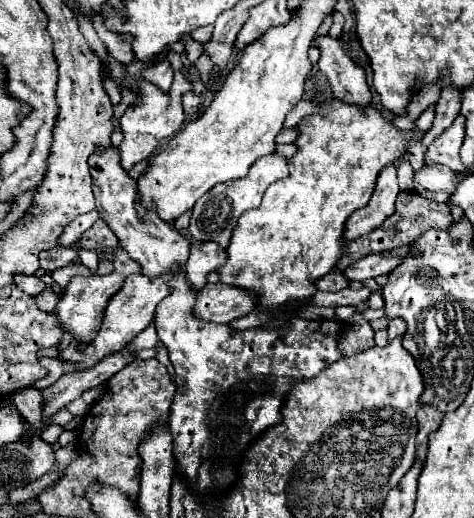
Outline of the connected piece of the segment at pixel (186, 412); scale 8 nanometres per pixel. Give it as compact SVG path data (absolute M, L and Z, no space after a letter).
M110 145L108 149L96 147L96 151L88 157L88 167L92 175L92 191L98 203L100 219L108 223L108 227L114 231L114 235L120 241L120 247L128 251L128 255L140 263L142 275L146 277L162 277L170 275L168 287L170 295L158 303L156 315L154 315L154 327L158 331L158 339L166 345L168 357L176 371L176 395L170 405L170 417L168 425L174 435L174 455L178 463L178 473L190 481L190 485L198 491L198 495L204 497L218 497L226 495L226 491L234 485L238 479L238 463L242 461L242 453L262 429L268 429L270 425L276 425L282 421L282 405L286 399L286 393L290 391L290 385L298 379L314 377L318 375L328 363L338 361L340 353L336 349L338 333L342 331L342 325L328 319L318 321L306 321L300 317L292 317L286 327L282 329L230 329L228 325L218 325L210 321L202 321L194 317L192 309L196 303L196 295L192 293L192 287L186 277L186 261L190 255L190 241L178 233L174 227L166 225L160 217L146 217L146 221L138 221L136 215L136 179L132 179L120 165L120 151Z

